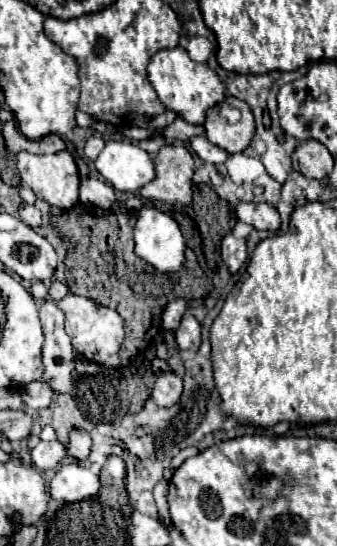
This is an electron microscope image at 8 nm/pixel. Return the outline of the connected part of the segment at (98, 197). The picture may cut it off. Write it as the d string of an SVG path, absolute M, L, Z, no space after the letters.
M84 177L80 181L80 201L100 209L110 209L116 197L114 197L112 185L106 185L104 181L98 181L96 177Z

